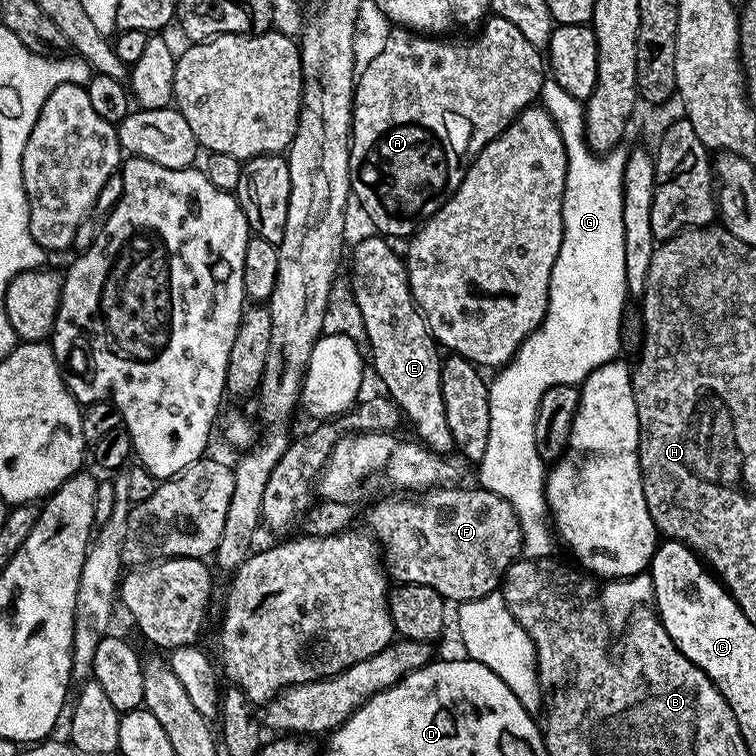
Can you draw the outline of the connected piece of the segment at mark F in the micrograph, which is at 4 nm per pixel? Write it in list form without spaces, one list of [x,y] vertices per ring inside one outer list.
[[[479,486],[457,491],[455,503],[448,507],[380,500],[367,510],[366,524],[381,546],[385,573],[395,583],[425,584],[448,602],[482,598],[497,591],[504,571],[522,552],[522,534],[510,502]]]

